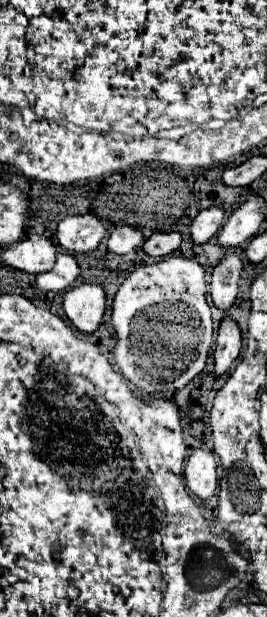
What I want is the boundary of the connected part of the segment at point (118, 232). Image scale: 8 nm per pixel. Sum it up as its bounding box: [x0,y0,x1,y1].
[108,225,144,255]

